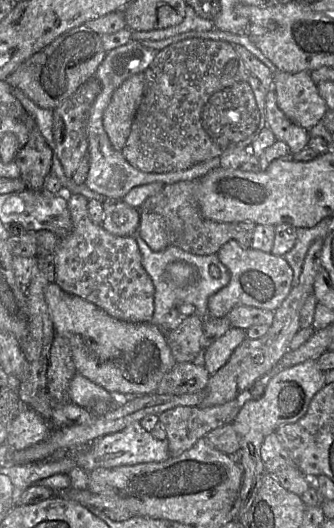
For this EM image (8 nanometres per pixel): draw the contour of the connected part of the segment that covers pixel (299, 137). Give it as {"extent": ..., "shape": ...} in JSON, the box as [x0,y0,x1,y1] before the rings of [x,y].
{"extent":[265,90,309,155],"shape":[[[273,90],[267,92],[265,111],[266,127],[273,132],[276,140],[288,145],[291,155],[307,147],[309,130],[294,124],[285,116],[277,105]]]}

